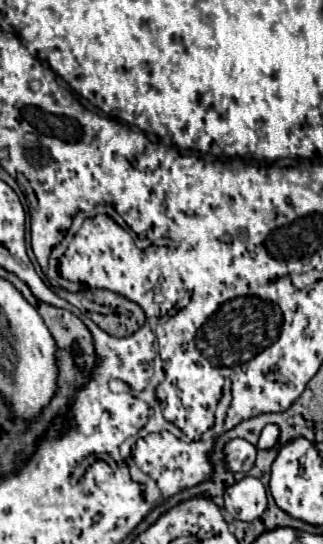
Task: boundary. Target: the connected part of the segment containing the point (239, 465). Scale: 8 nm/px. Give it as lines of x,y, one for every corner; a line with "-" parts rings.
232,439
224,445
224,465
232,473
250,471
250,463
256,459
256,447
244,439

